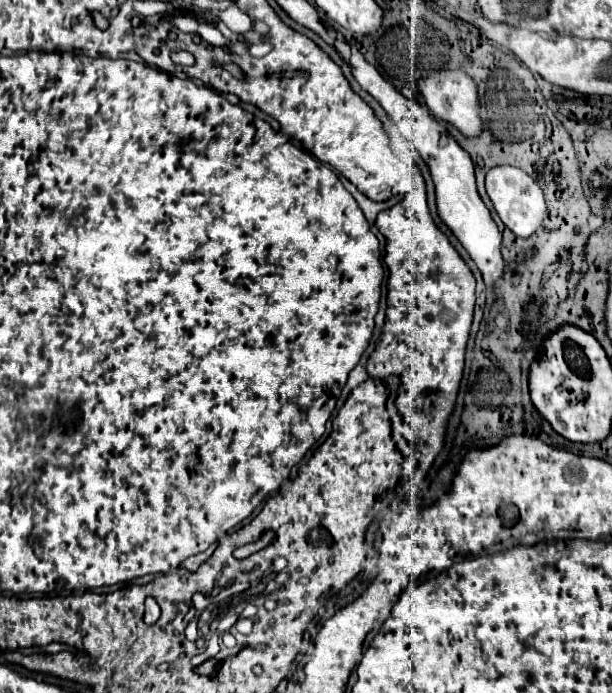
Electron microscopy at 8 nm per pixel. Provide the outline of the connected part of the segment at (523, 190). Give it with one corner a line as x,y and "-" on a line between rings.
497,165
487,173
485,185
487,185
487,195
491,197
497,215
517,237
521,239
531,237
541,227
543,219
547,217
547,207
545,207
543,189
531,175
527,175
523,169
513,167
513,165

